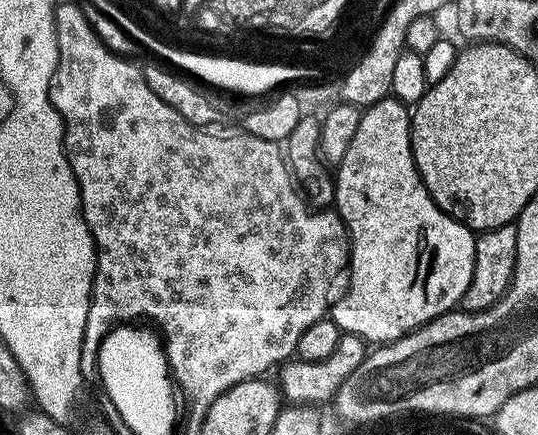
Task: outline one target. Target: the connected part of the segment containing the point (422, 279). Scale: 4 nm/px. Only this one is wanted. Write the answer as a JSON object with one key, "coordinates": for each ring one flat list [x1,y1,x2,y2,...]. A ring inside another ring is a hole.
{"coordinates":[[394,96,385,97,381,101,366,107,361,116,361,125,357,128,357,133,353,135,353,140,349,143,344,158,337,165,333,177,335,179,333,206,339,219,347,227,349,239,349,269,345,274,347,291,340,298,338,295,334,299,329,310,329,317,338,324,340,331,344,334,361,337,367,344,382,344,412,334,414,330,420,330,426,322,431,322,433,319,440,318,443,314,449,314,456,309,463,301,465,288,469,288,469,280,473,280,476,235,465,223,444,212,429,196,429,192,417,172,417,164,413,160,413,152,411,151,411,110]]}

